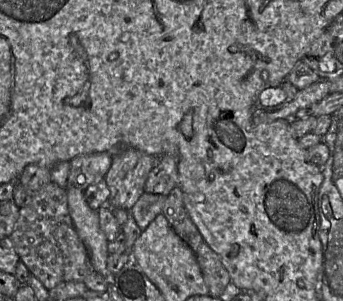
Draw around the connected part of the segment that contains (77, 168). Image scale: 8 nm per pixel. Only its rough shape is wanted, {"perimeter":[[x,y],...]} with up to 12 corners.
{"perimeter":[[106,152],[70,161],[67,185],[81,190],[100,181],[113,157]]}

